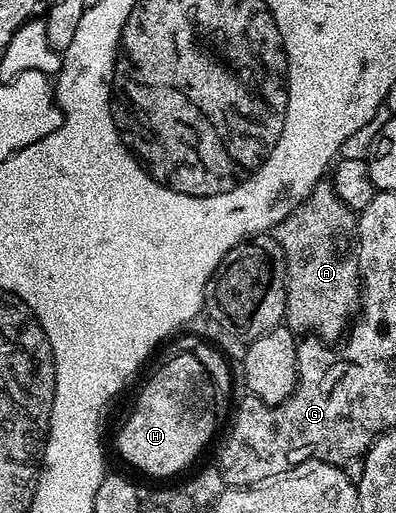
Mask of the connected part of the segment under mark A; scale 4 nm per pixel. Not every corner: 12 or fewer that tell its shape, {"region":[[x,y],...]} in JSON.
{"region":[[330,182],[273,229],[285,319],[327,342],[362,302],[357,215]]}

